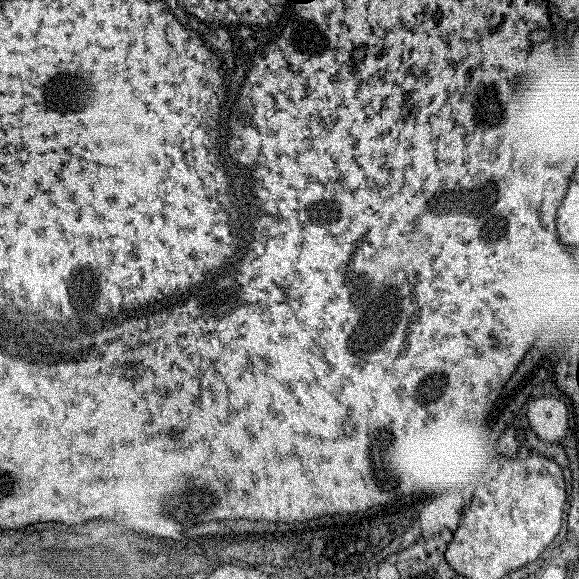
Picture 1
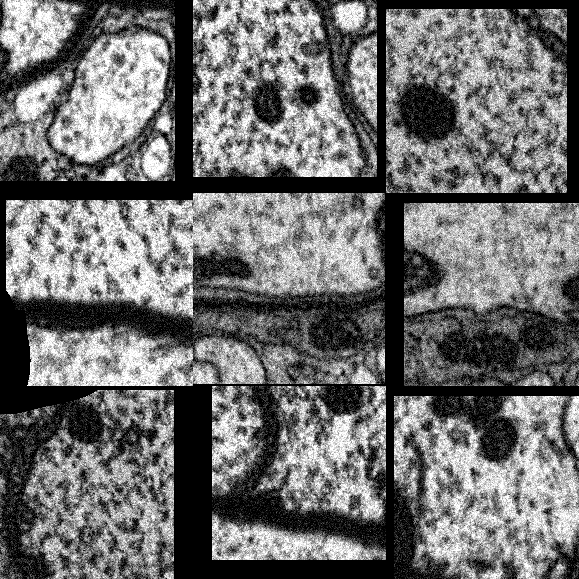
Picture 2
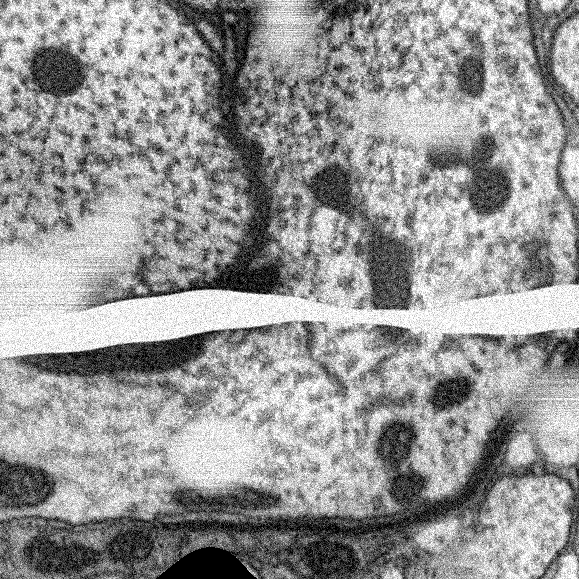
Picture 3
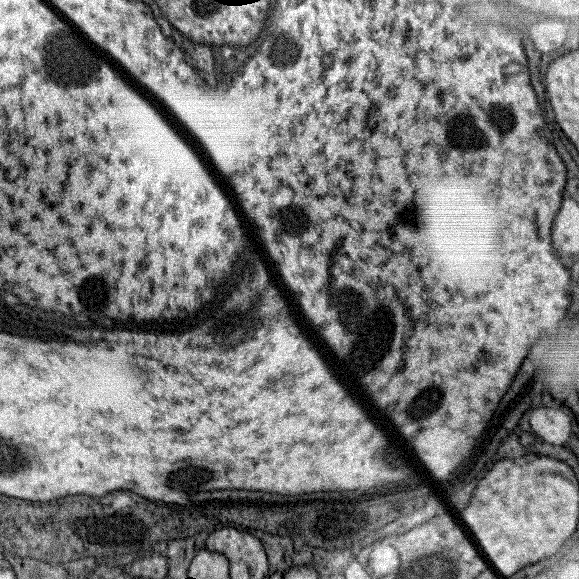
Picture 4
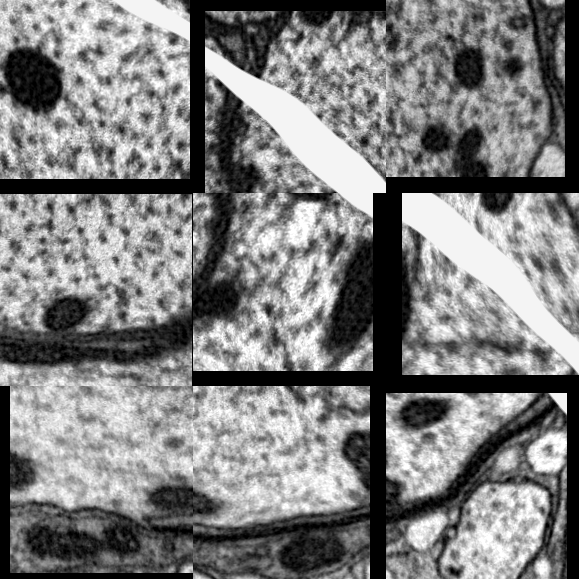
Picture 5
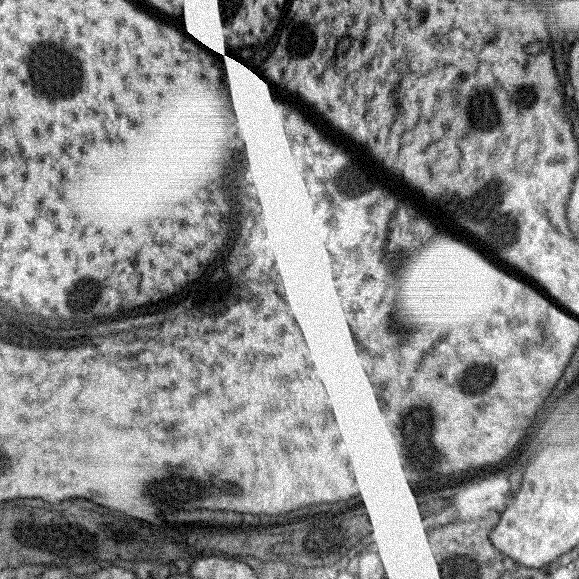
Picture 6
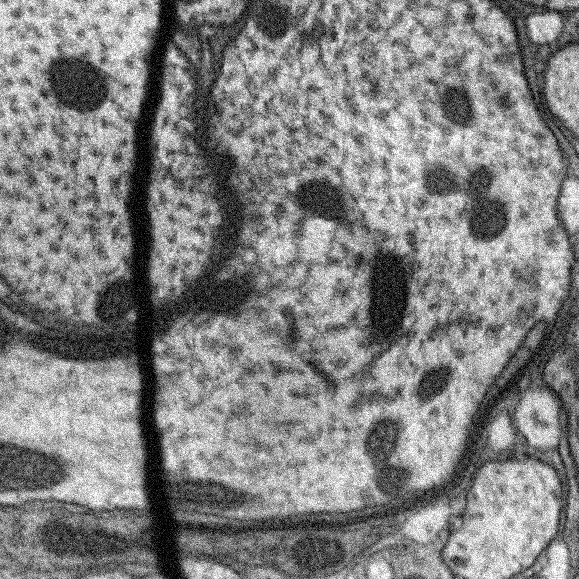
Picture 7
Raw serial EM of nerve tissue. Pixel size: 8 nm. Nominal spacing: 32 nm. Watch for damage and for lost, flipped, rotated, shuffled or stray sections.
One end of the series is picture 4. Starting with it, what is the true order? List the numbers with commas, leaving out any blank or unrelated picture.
4, 1, 6, 2, 5, 7, 3

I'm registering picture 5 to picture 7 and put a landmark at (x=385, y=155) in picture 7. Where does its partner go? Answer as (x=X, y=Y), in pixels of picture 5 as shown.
(x=392, y=106)

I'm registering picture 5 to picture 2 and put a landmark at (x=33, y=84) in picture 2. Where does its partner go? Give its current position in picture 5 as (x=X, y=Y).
(x=423, y=516)

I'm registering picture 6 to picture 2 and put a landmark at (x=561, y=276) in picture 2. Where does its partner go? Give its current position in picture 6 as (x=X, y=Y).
(x=148, y=477)

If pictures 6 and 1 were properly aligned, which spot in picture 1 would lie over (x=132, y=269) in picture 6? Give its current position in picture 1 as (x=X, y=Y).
(x=134, y=264)

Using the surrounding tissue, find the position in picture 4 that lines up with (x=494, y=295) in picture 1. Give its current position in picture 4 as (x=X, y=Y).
(x=487, y=308)

